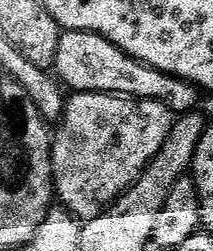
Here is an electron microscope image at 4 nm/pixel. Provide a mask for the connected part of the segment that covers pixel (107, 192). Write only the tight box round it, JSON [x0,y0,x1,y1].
[51,92,175,218]

